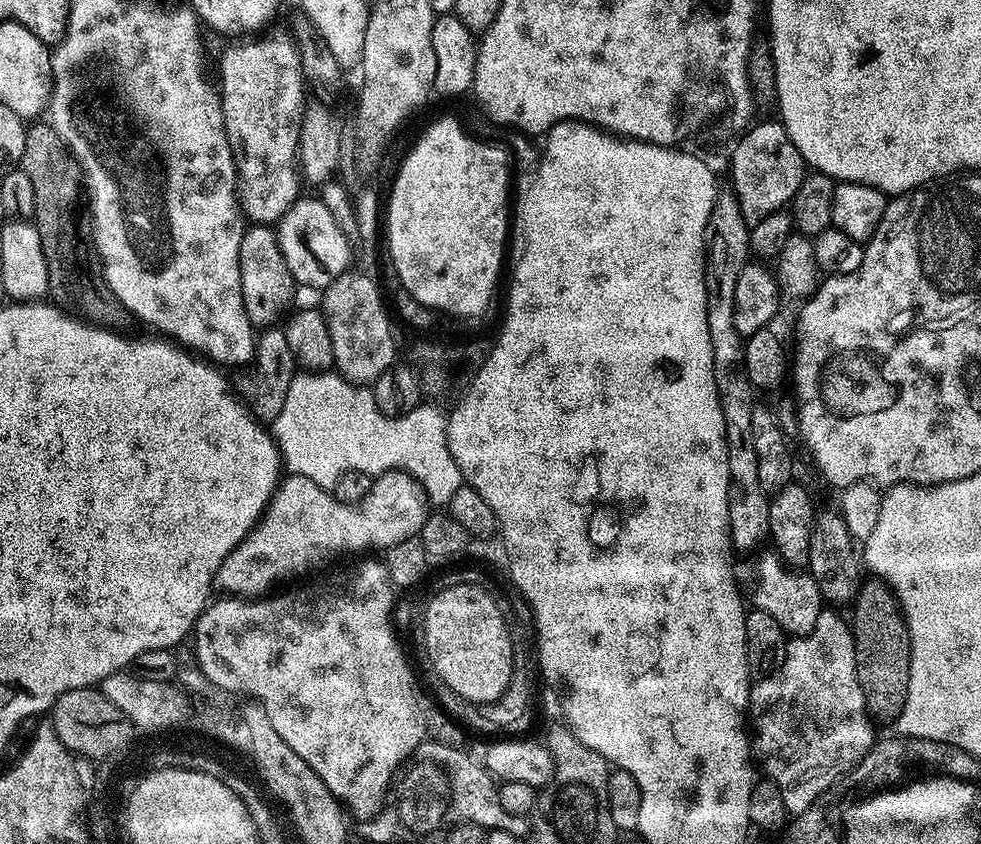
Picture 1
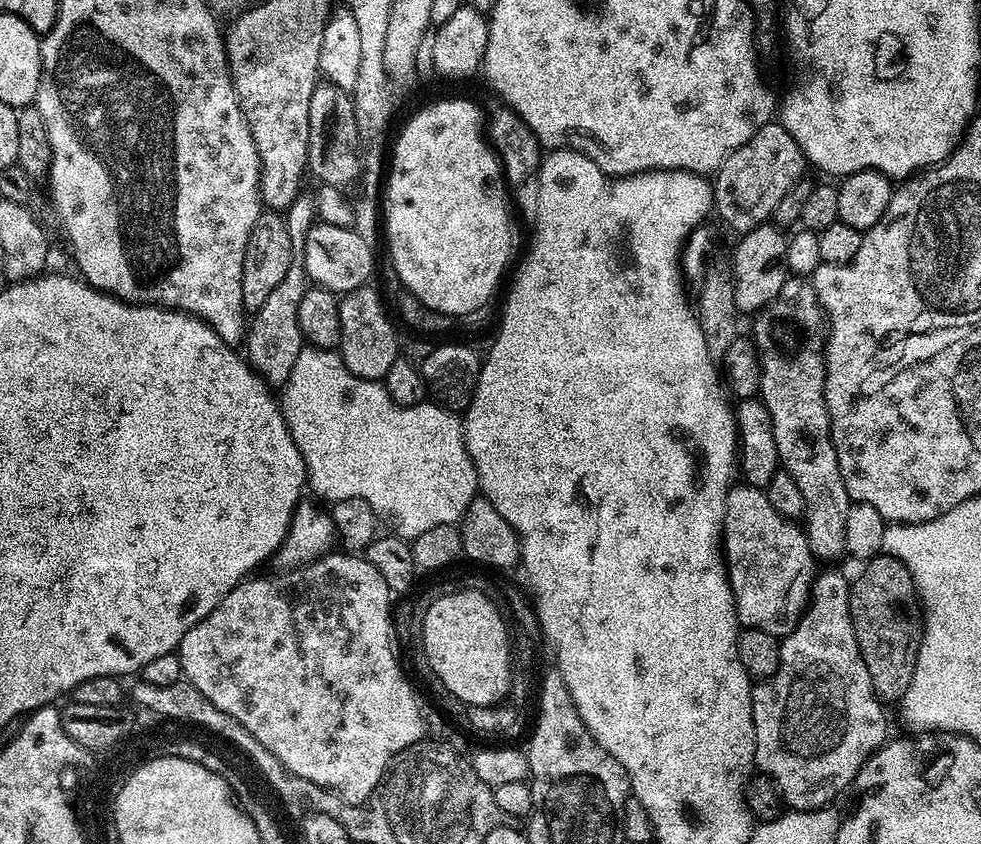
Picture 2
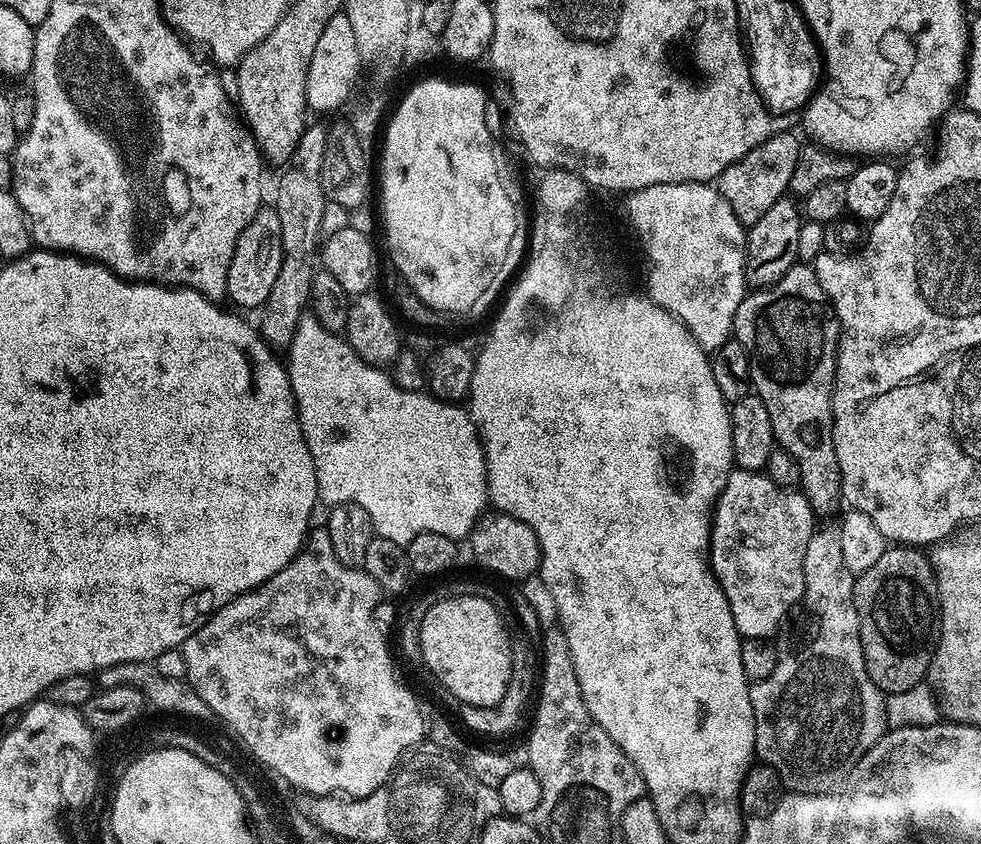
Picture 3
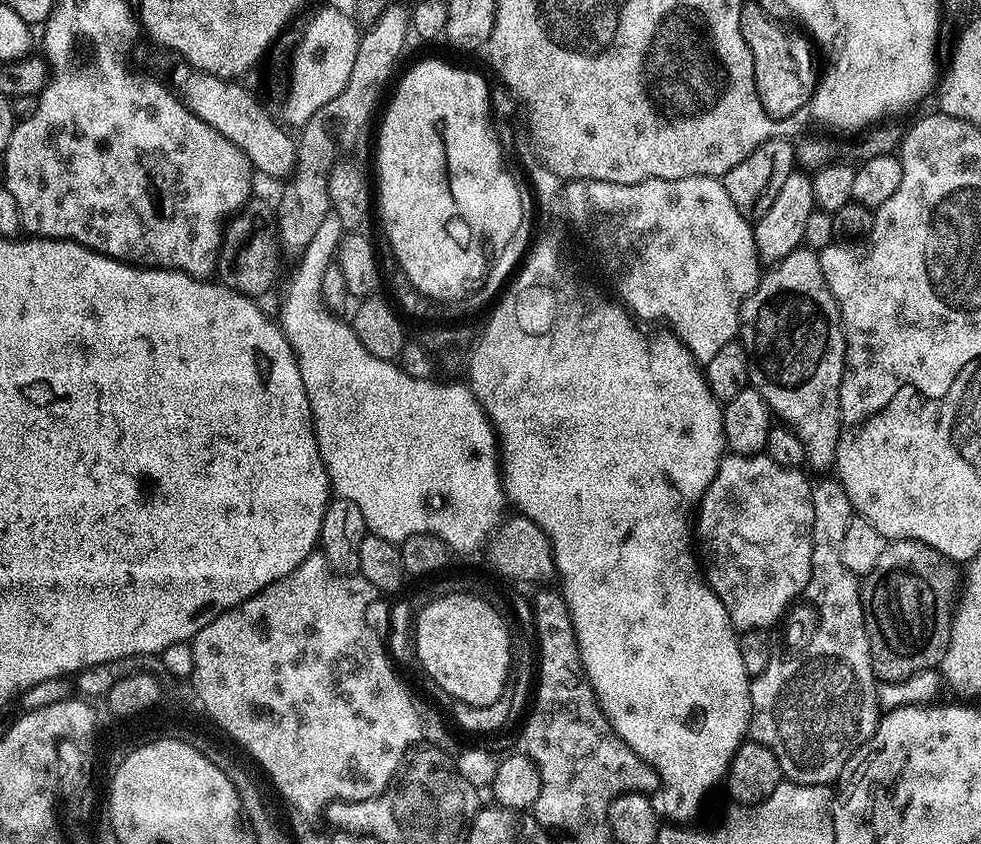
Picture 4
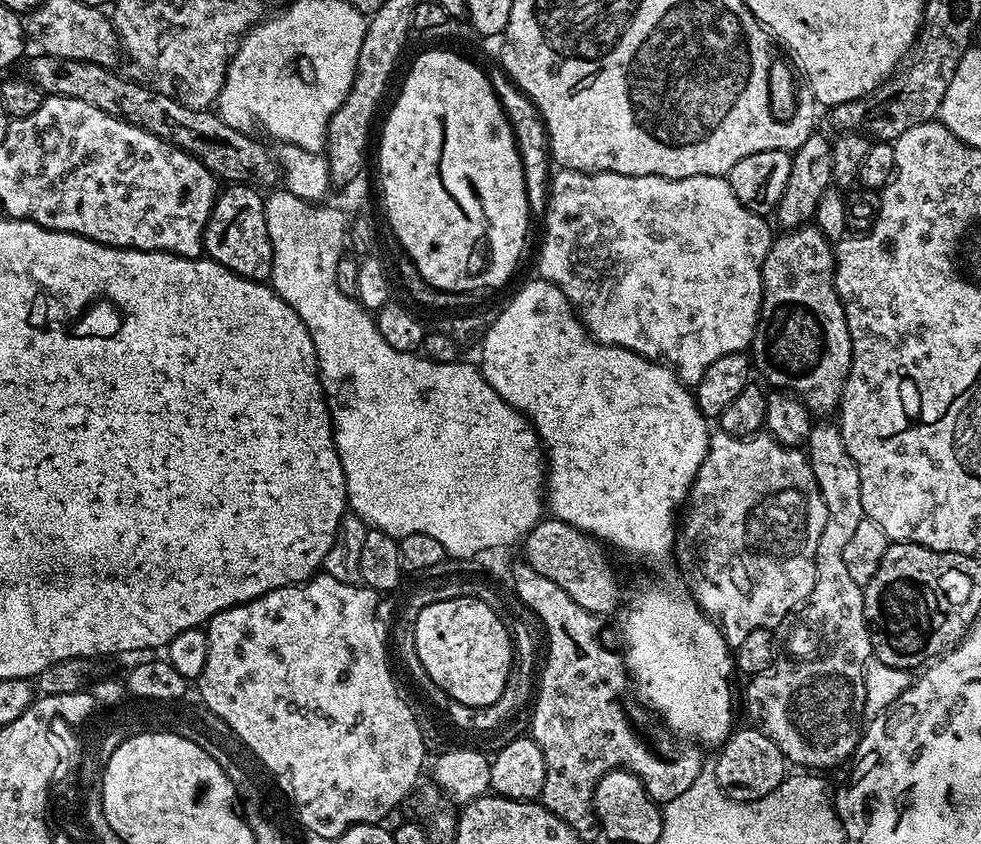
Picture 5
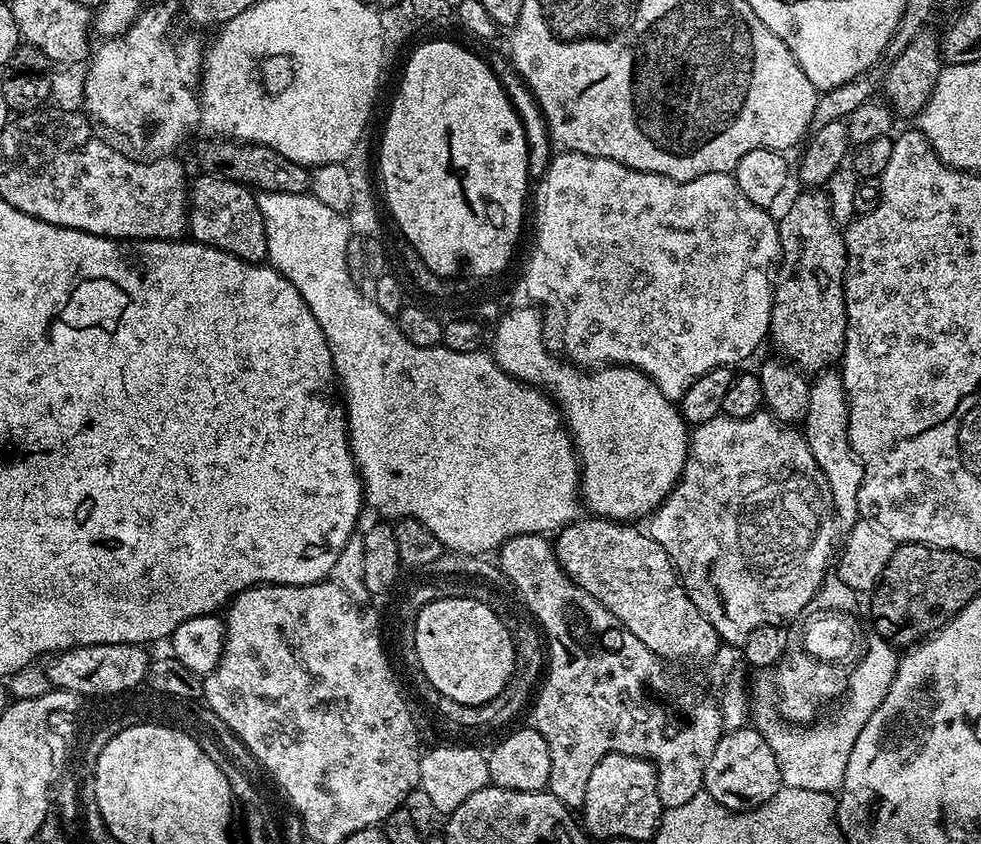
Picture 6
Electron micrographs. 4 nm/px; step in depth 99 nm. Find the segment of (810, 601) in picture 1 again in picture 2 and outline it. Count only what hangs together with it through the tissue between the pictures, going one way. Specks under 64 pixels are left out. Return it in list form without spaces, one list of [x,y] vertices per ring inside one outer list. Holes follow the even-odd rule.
[[[743,482],[737,483],[729,488],[728,497],[726,498],[726,510],[724,511],[724,535],[722,537],[722,551],[724,554],[724,565],[728,568],[728,581],[732,587],[734,594],[734,602],[736,603],[736,619],[744,628],[757,628],[758,630],[766,630],[772,636],[783,638],[795,628],[796,623],[800,621],[801,615],[809,603],[810,593],[812,590],[812,581],[814,579],[814,571],[812,572],[812,564],[814,565],[814,557],[810,546],[808,545],[808,536],[804,532],[803,527],[795,519],[783,516],[770,504],[770,498],[767,491],[763,488],[754,488],[750,484]]]

